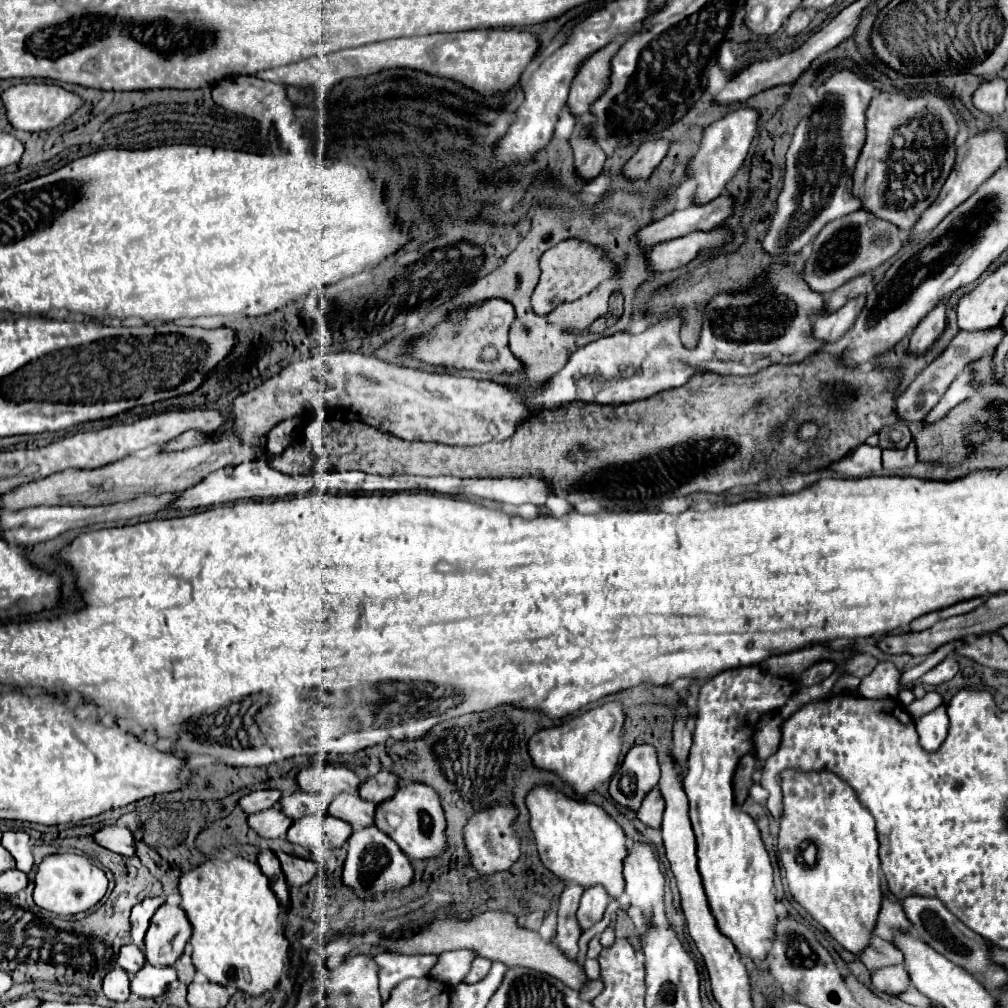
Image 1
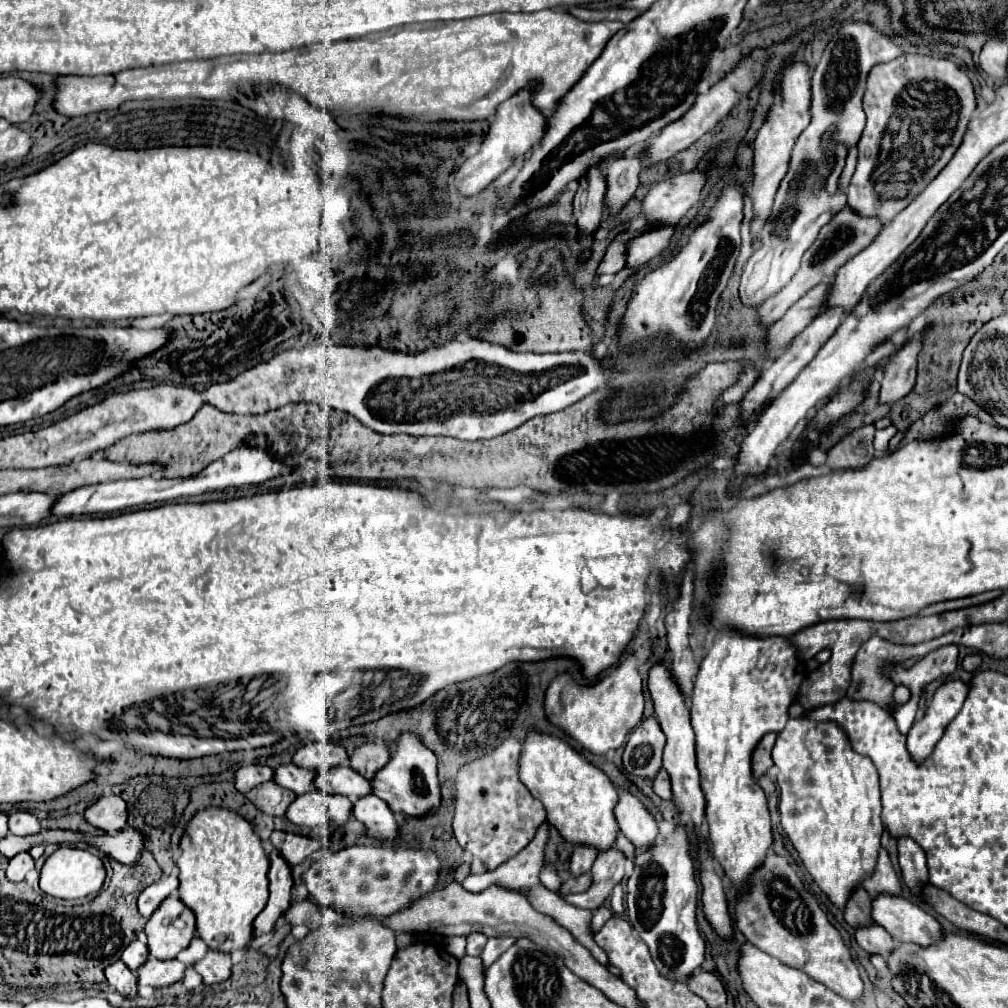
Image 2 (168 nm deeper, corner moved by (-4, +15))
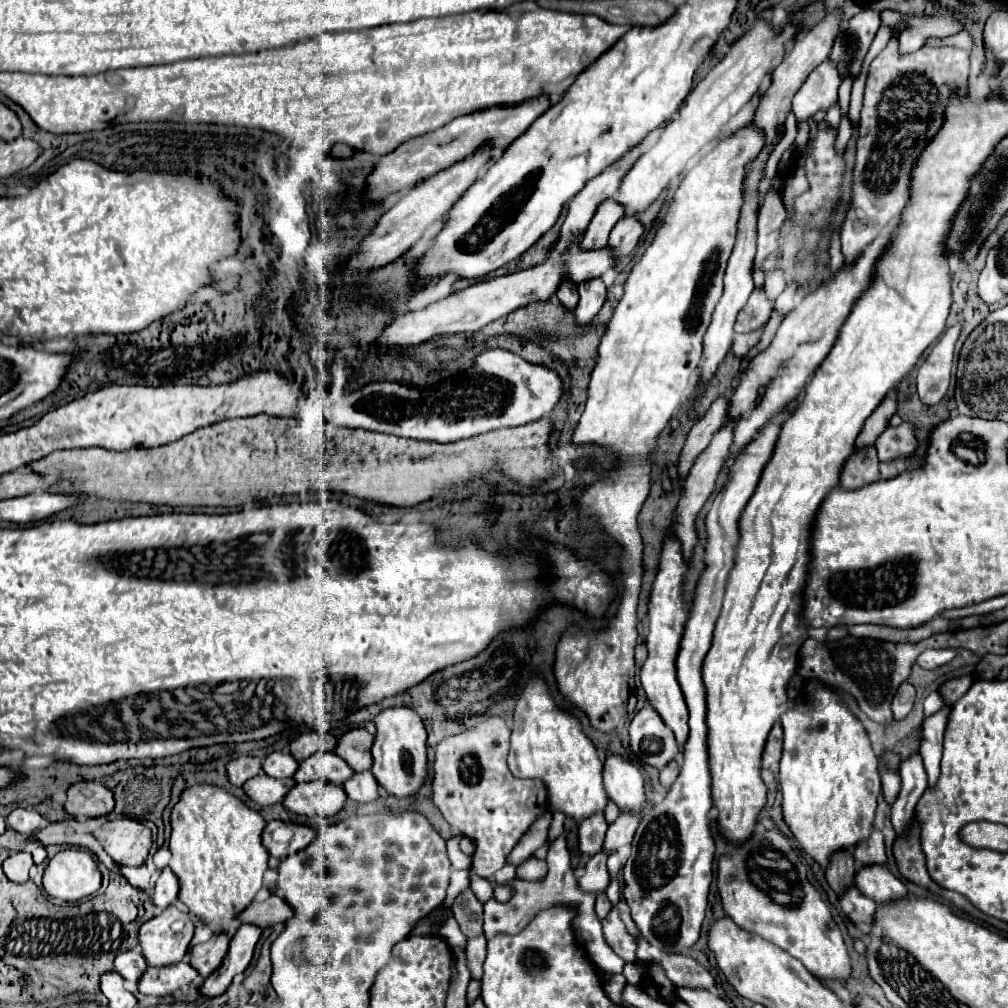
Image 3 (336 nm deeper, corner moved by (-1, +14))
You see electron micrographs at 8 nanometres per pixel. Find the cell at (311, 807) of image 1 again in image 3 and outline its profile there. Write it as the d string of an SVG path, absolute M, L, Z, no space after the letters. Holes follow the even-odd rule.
M273 752L265 758L263 770L273 778L293 778L299 762L289 752Z

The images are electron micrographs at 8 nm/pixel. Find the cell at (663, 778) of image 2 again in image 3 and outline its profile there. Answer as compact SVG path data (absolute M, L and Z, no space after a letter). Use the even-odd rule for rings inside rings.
M673 760L673 762L669 762L669 764L661 770L659 780L661 780L661 784L663 784L665 788L669 788L669 786L677 780L677 776L679 776L679 762Z

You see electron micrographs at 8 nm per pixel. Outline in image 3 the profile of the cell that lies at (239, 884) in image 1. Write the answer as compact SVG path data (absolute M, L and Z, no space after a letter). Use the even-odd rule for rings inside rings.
M201 784L191 786L181 794L171 812L171 828L169 850L173 858L169 866L181 882L179 900L189 908L191 914L195 914L205 926L209 926L213 934L227 934L231 938L233 918L237 918L237 914L241 914L241 910L245 910L245 906L249 906L255 894L263 888L263 874L269 860L269 854L261 844L265 820L259 812L249 810L239 798L227 794L227 790Z

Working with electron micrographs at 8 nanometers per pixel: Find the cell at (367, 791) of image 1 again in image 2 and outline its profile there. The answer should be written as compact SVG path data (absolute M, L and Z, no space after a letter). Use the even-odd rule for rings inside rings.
M364 743L364 745L358 745L356 749L352 749L348 753L348 757L350 757L350 767L354 771L358 771L366 779L372 779L374 773L388 763L390 753L384 745Z

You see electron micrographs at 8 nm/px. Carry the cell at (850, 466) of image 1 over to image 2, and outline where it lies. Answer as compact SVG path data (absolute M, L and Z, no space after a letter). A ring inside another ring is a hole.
M894 425L886 427L886 429L880 429L876 431L876 437L874 437L874 447L880 449L880 451L886 451L888 449L888 441L898 433L898 429Z

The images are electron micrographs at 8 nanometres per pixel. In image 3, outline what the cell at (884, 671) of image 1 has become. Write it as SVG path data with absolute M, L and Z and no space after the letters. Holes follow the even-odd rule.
M925 650L919 656L919 666L933 670L943 664L949 664L955 658L955 654L957 654L957 650Z

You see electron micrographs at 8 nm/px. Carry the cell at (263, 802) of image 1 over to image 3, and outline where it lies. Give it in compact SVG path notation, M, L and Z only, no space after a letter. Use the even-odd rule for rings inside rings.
M243 756L243 758L231 760L227 764L227 776L229 776L229 782L233 786L243 786L249 778L259 776L261 772L263 772L261 770L261 760L251 758L251 756Z

